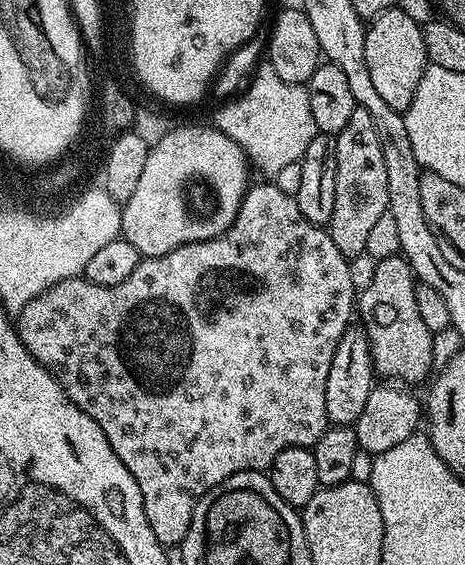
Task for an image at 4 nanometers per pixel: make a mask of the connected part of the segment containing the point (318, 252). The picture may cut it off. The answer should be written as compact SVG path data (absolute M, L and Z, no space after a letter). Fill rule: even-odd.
M255 183L247 187L238 216L224 234L204 242L185 244L163 256L139 259L136 270L132 270L132 274L128 274L128 278L117 286L96 286L96 282L85 278L56 282L51 288L46 288L44 294L32 298L32 302L28 302L28 306L24 306L24 310L16 316L18 336L23 346L30 351L32 358L36 358L36 362L40 362L57 378L67 398L76 402L76 406L80 406L80 410L84 410L84 414L88 414L88 418L92 418L92 422L104 430L112 450L116 450L116 458L120 458L120 462L128 466L132 478L136 478L148 526L152 526L152 534L156 534L163 546L181 545L182 539L188 534L199 498L224 482L224 478L237 472L269 469L280 450L313 449L320 434L324 434L328 427L324 406L328 370L332 370L336 346L351 323L350 315L353 317L356 312L356 287L354 276L350 273L351 261L340 254L340 250L336 250L336 242L332 242L325 227L308 222L304 214L300 214L300 206L291 193L289 196L284 189L277 188L274 185L277 183L262 183L266 184Z

